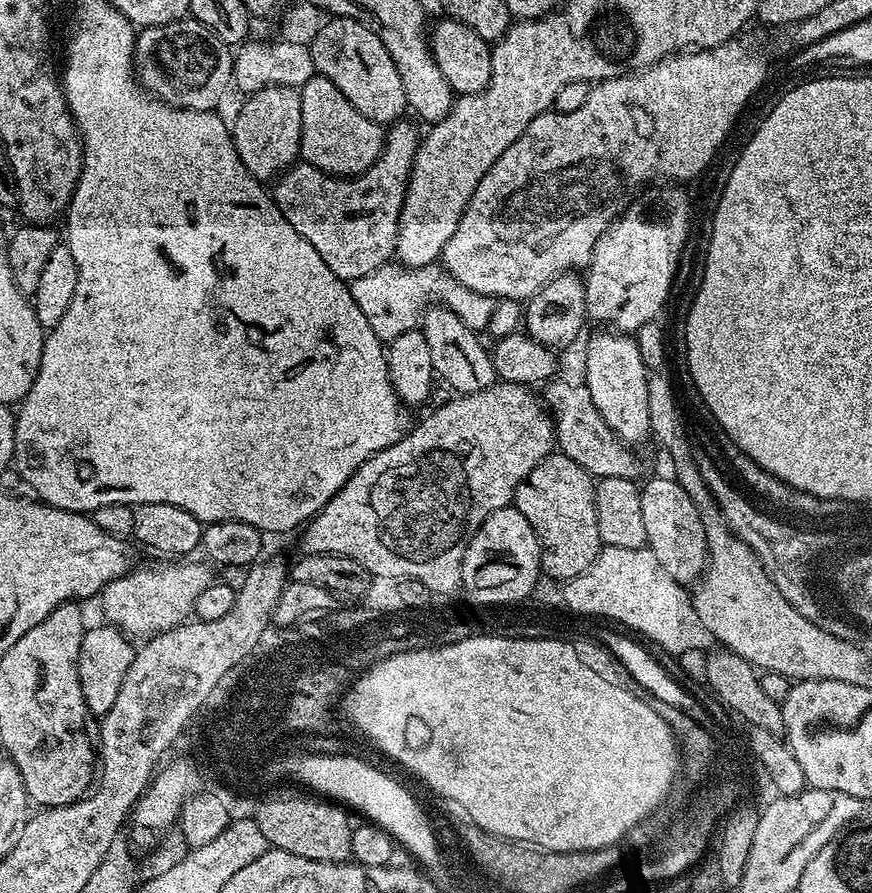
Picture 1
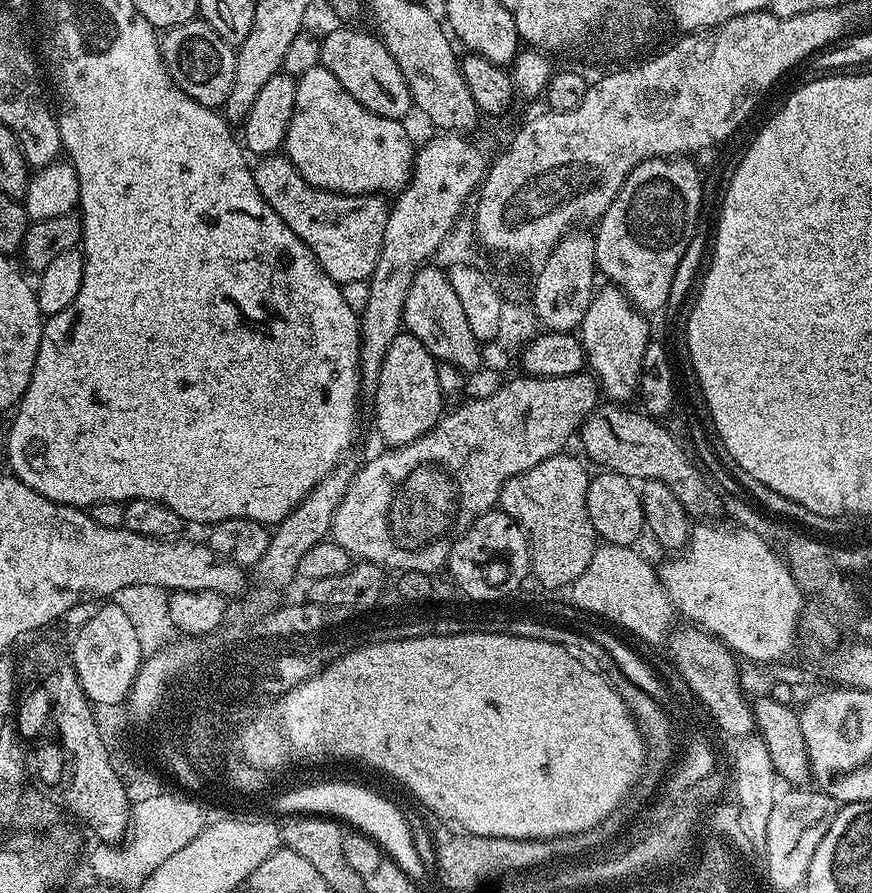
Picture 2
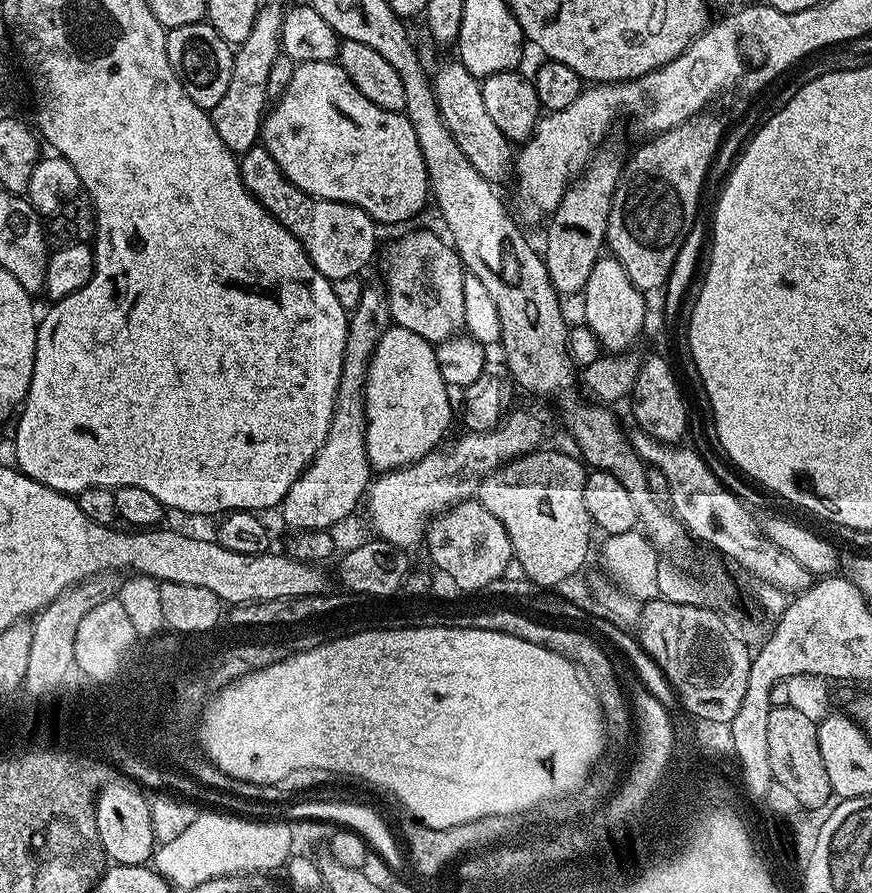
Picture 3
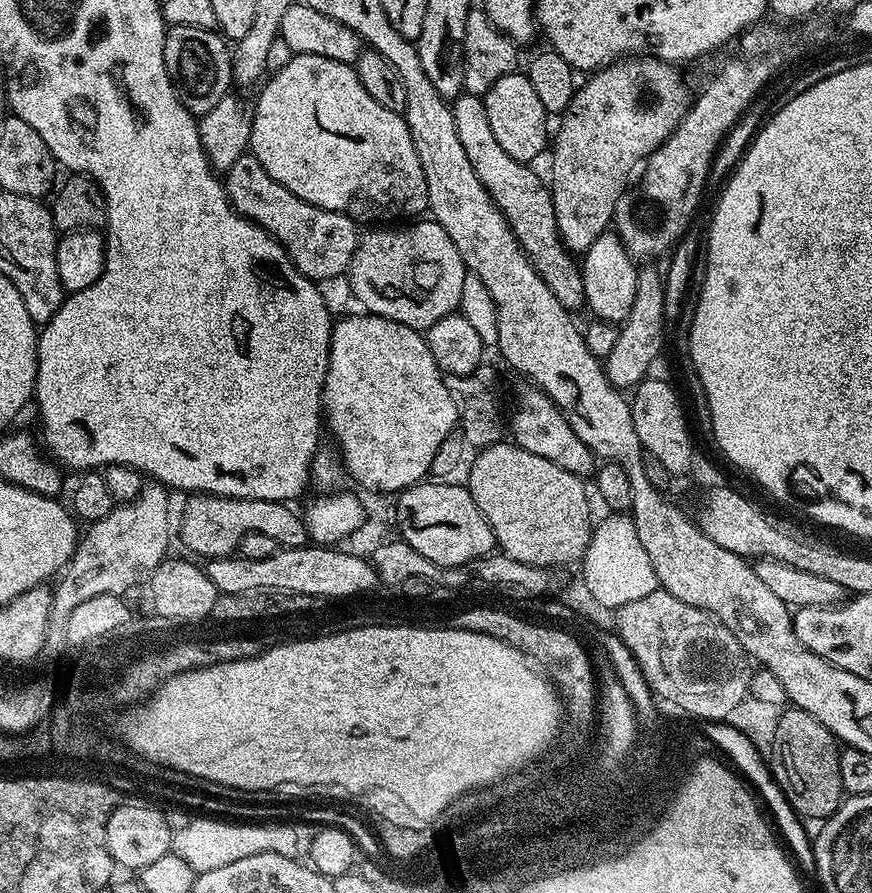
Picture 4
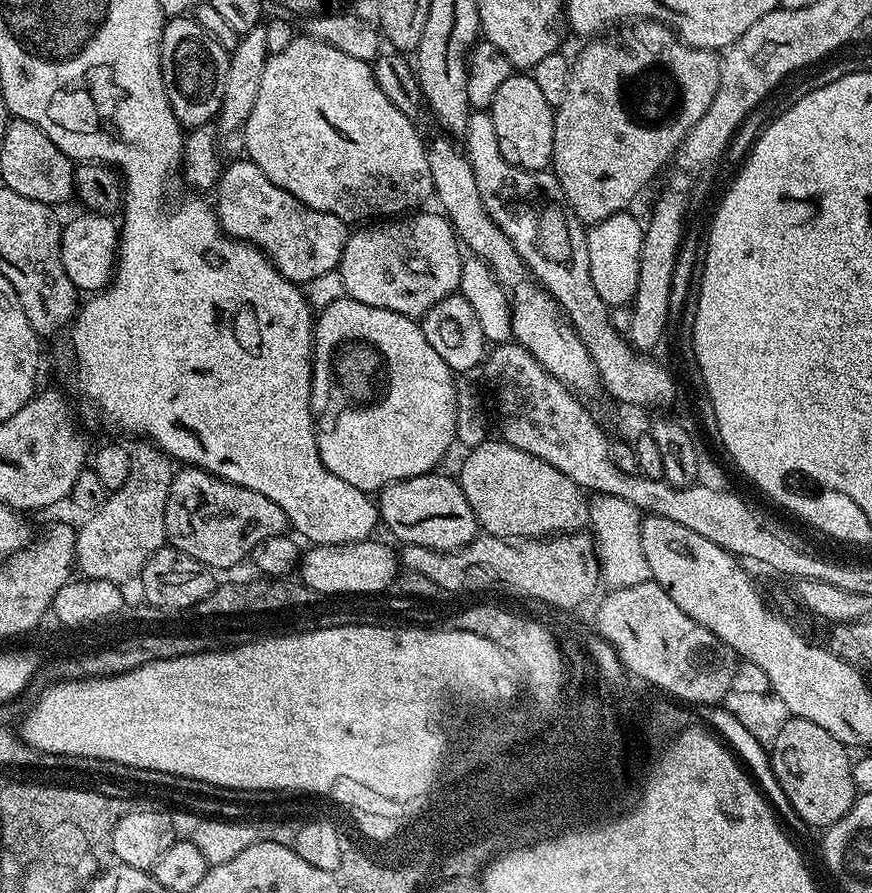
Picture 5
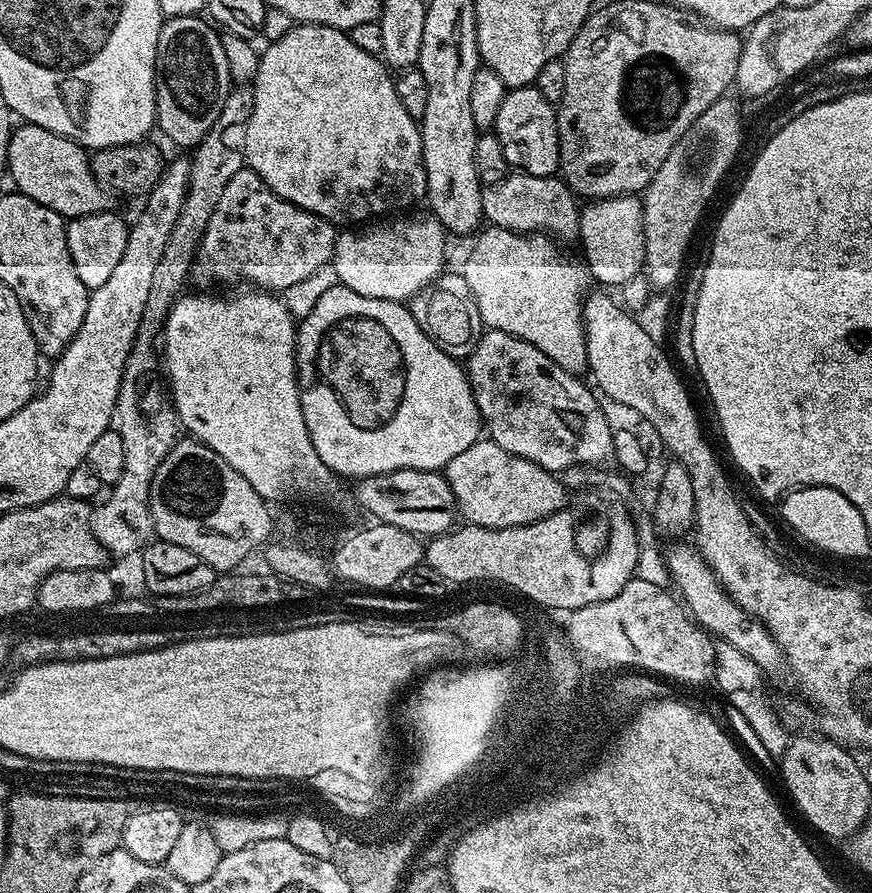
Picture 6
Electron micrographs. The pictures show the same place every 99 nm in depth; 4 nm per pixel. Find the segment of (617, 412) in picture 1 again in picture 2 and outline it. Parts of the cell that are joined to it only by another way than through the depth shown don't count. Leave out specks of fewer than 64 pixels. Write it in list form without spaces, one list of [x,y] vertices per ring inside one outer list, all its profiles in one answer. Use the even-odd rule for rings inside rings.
[[[604,286],[593,295],[590,310],[578,329],[584,345],[584,359],[595,376],[601,393],[612,402],[631,401],[637,385],[637,373],[642,370],[642,354],[650,343],[648,324],[639,308],[615,286]],[[601,291],[601,292],[600,292]],[[644,319],[644,320],[643,320]]]

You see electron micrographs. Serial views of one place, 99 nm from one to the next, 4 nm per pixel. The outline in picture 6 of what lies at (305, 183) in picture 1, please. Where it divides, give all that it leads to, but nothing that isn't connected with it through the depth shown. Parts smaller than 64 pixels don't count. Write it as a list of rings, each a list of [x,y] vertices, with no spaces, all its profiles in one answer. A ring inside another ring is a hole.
[[[246,166],[238,174],[234,174],[230,182],[226,182],[222,199],[218,202],[214,214],[210,214],[210,222],[204,231],[204,241],[198,249],[198,268],[208,276],[221,276],[224,280],[230,279],[231,276],[241,276],[257,289],[282,294],[290,286],[295,286],[301,278],[314,274],[318,266],[330,263],[336,249],[337,235],[337,225],[274,194],[274,190],[266,186],[263,178]]]

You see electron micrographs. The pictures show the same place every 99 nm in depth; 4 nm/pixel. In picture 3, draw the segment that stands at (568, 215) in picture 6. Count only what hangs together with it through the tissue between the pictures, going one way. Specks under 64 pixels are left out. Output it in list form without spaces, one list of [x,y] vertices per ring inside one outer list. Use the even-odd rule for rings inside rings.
[[[459,62],[444,64],[437,72],[431,73],[432,89],[438,102],[438,110],[442,114],[442,122],[454,134],[454,142],[458,142],[458,150],[466,154],[468,161],[489,180],[492,185],[500,186],[504,179],[514,172],[514,152],[510,141],[494,126],[490,114],[486,114],[486,102],[482,102],[481,81],[472,76]]]

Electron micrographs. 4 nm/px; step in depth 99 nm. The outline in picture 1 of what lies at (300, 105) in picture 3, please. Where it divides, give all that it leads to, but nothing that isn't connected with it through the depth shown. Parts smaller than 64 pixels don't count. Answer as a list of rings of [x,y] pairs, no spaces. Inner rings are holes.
[[[315,75],[299,89],[302,102],[302,138],[300,139],[300,156],[303,163],[312,164],[318,170],[328,172],[332,176],[360,176],[370,165],[376,163],[377,158],[384,149],[385,129],[374,123],[366,114],[358,114],[350,102],[334,86],[334,82],[327,80],[325,76]]]

